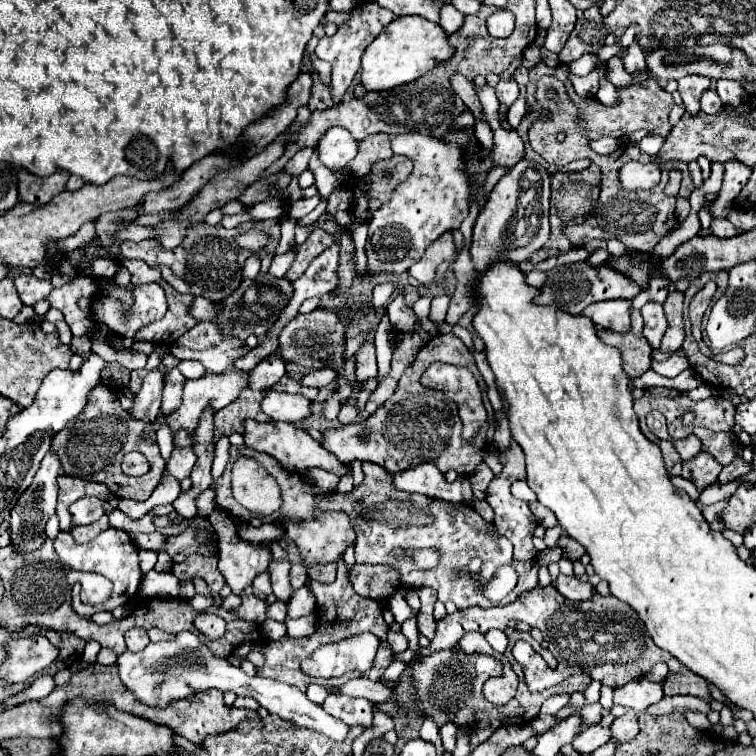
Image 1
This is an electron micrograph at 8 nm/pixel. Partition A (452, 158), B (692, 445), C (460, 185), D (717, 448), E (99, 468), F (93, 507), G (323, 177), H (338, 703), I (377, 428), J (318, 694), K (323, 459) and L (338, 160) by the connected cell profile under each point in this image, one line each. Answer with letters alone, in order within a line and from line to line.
A C
B
D
E
F
G
H
I
J
K
L

